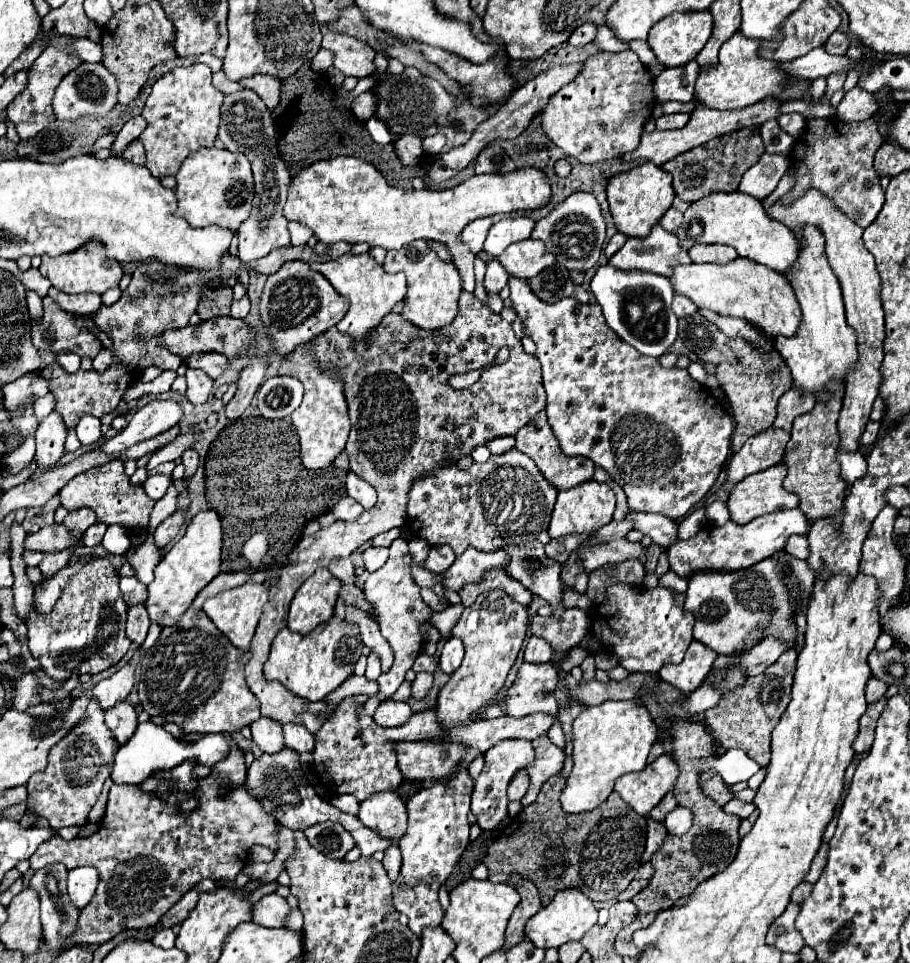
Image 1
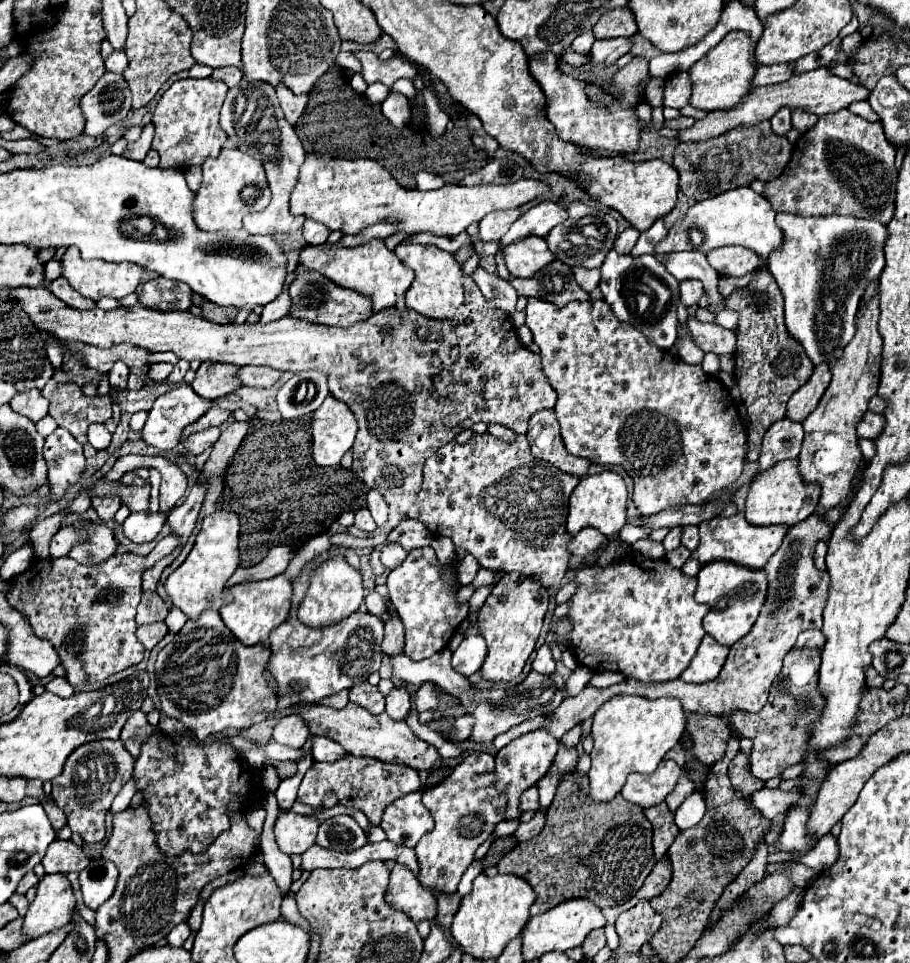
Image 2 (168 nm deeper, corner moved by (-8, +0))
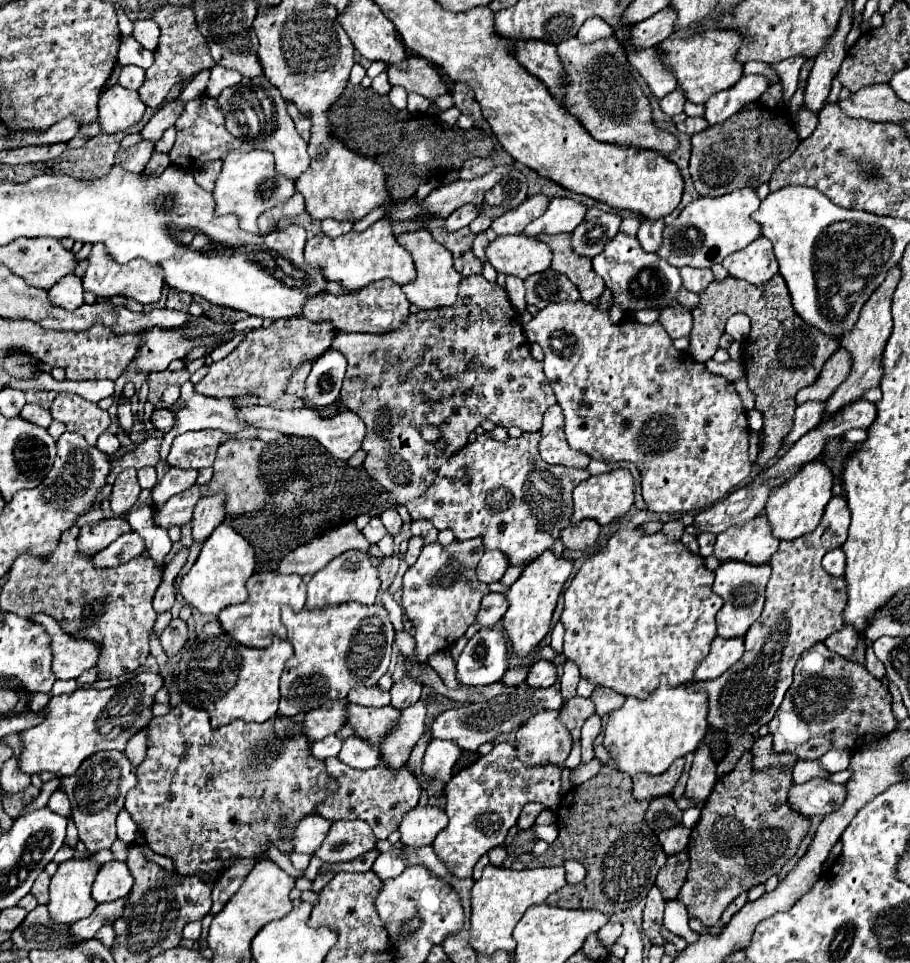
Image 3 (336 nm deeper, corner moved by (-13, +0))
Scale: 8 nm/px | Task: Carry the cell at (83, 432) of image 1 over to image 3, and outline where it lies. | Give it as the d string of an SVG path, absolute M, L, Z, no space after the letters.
M106 431L106 433L102 433L102 435L98 437L96 447L98 447L100 451L104 451L106 455L114 455L114 453L120 449L120 441L118 441L116 435L112 435L112 433Z

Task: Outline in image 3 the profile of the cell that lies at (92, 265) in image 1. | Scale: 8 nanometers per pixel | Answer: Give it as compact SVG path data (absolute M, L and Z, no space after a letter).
M94 245L88 261L90 265L82 281L84 281L84 289L92 291L96 297L112 297L116 293L122 293L144 305L160 301L162 287L164 287L164 271L158 265L148 265L148 261L144 259L132 259L130 263L120 265L112 261L112 257L108 257L108 253L104 251L104 245Z

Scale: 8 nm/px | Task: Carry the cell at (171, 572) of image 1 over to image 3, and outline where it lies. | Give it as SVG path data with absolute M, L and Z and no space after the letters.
M222 523L214 529L212 537L202 545L202 551L194 563L194 567L184 575L180 583L180 593L184 595L186 603L196 607L200 613L218 615L220 609L232 603L242 603L248 599L246 581L256 569L256 557L252 545L236 533L230 525Z

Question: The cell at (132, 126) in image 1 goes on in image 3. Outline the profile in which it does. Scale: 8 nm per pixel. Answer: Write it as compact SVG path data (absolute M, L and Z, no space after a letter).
M140 141L134 147L120 147L116 153L114 163L120 165L124 171L128 173L142 173L150 155L154 151L154 143L152 141Z

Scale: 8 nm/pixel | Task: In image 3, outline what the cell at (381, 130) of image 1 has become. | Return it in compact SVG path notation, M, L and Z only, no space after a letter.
M392 87L392 91L388 93L390 97L390 103L396 107L396 109L406 109L406 91L400 89L400 87Z

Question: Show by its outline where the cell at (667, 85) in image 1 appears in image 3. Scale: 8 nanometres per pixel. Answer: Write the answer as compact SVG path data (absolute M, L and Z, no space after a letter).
M678 87L676 91L672 91L670 95L666 95L666 97L660 101L660 107L662 107L662 111L664 111L666 115L672 117L672 115L676 115L676 113L682 113L684 101L686 101L684 91Z

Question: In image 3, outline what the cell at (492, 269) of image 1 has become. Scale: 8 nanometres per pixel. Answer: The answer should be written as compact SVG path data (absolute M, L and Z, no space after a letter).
M478 233L476 235L476 239L474 239L474 243L472 243L472 253L480 259L480 261L484 261L486 263L486 247L488 247L488 237L486 237L486 233Z

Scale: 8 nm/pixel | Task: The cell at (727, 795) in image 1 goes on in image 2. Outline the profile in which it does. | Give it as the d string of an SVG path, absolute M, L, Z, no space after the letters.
M737 753L735 759L729 765L729 781L731 787L741 795L741 797L751 797L755 791L763 789L763 781L755 779L749 769L747 769L747 757L743 753Z

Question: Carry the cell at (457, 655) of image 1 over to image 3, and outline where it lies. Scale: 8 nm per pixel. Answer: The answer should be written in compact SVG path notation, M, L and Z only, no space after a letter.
M480 629L456 661L460 685L478 687L502 681L510 667L510 641L502 629Z

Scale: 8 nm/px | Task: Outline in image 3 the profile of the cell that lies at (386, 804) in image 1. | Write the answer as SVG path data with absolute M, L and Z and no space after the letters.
M414 807L408 811L400 823L402 843L410 847L426 847L432 845L436 835L448 825L448 817L438 807Z

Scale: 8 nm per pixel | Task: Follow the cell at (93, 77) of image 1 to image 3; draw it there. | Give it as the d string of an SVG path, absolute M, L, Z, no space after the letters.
M112 85L106 93L100 95L100 125L104 133L126 131L130 125L138 123L146 111L146 105L140 101L138 91L122 89Z

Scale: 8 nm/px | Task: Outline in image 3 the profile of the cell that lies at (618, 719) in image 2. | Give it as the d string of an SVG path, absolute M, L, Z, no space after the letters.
M694 679L678 687L660 685L648 699L626 697L626 703L612 711L606 723L604 747L616 759L620 771L634 775L646 771L650 775L664 773L674 759L698 749L708 733L708 693L694 689Z

